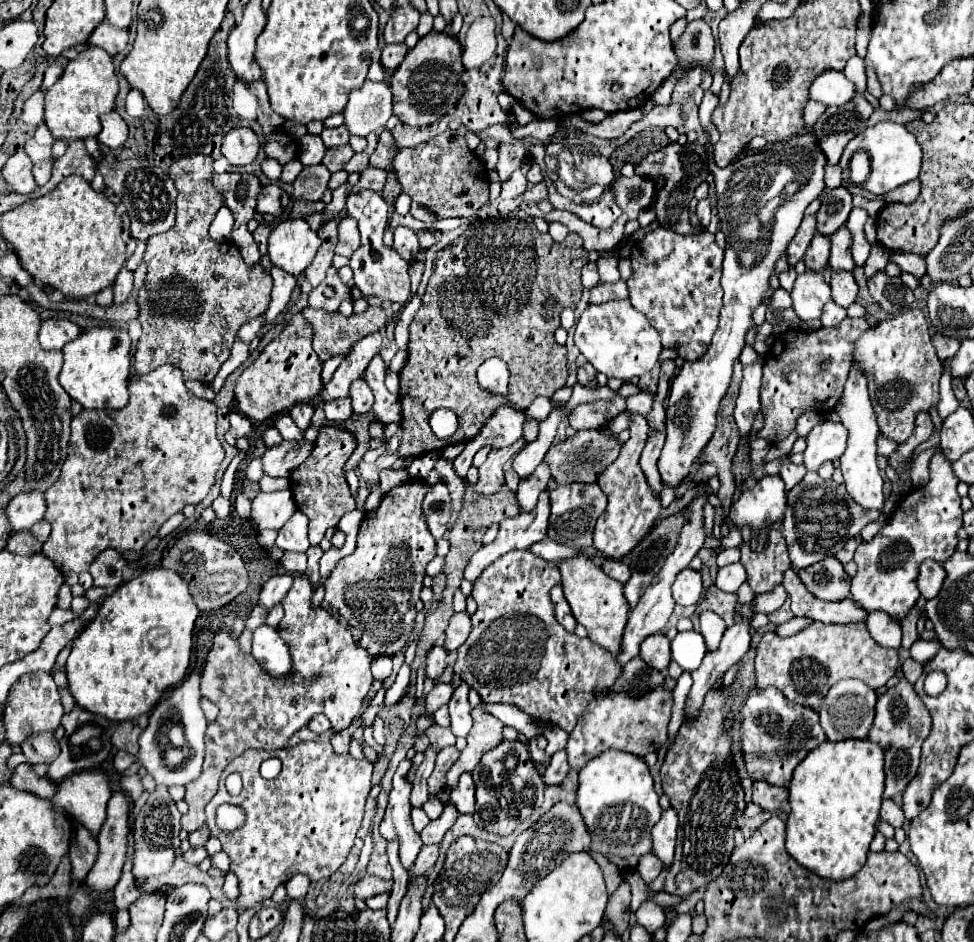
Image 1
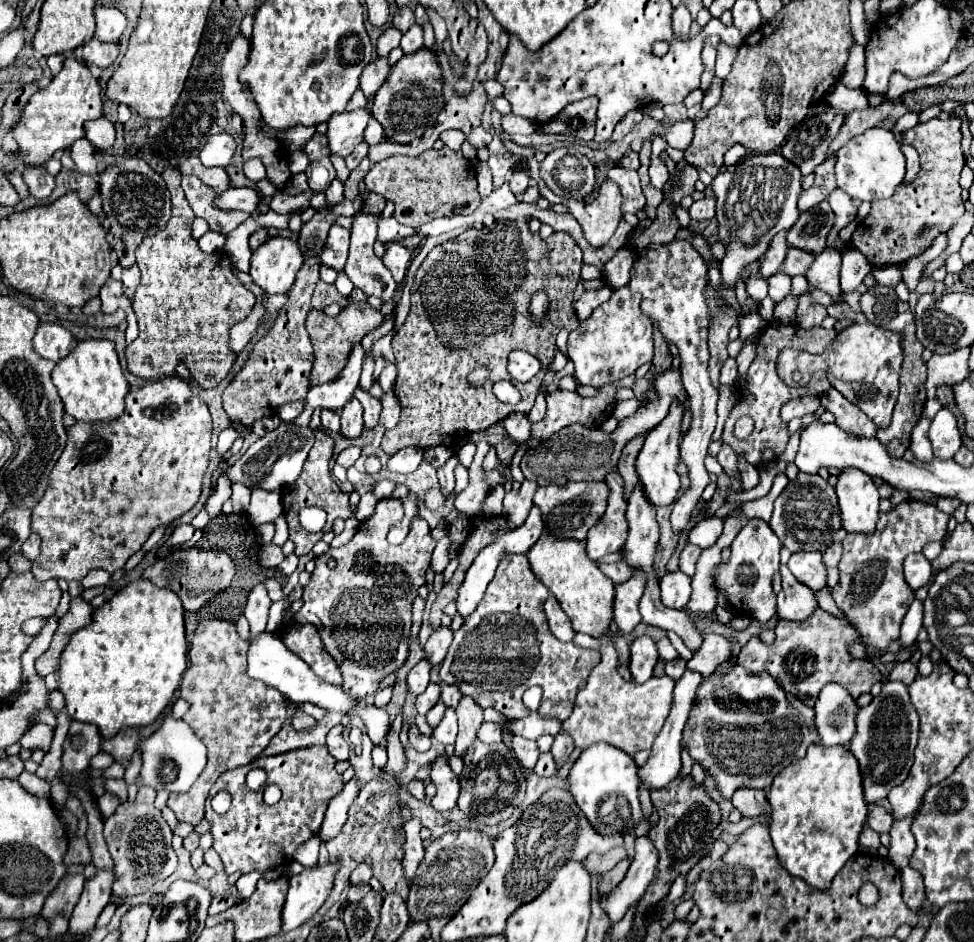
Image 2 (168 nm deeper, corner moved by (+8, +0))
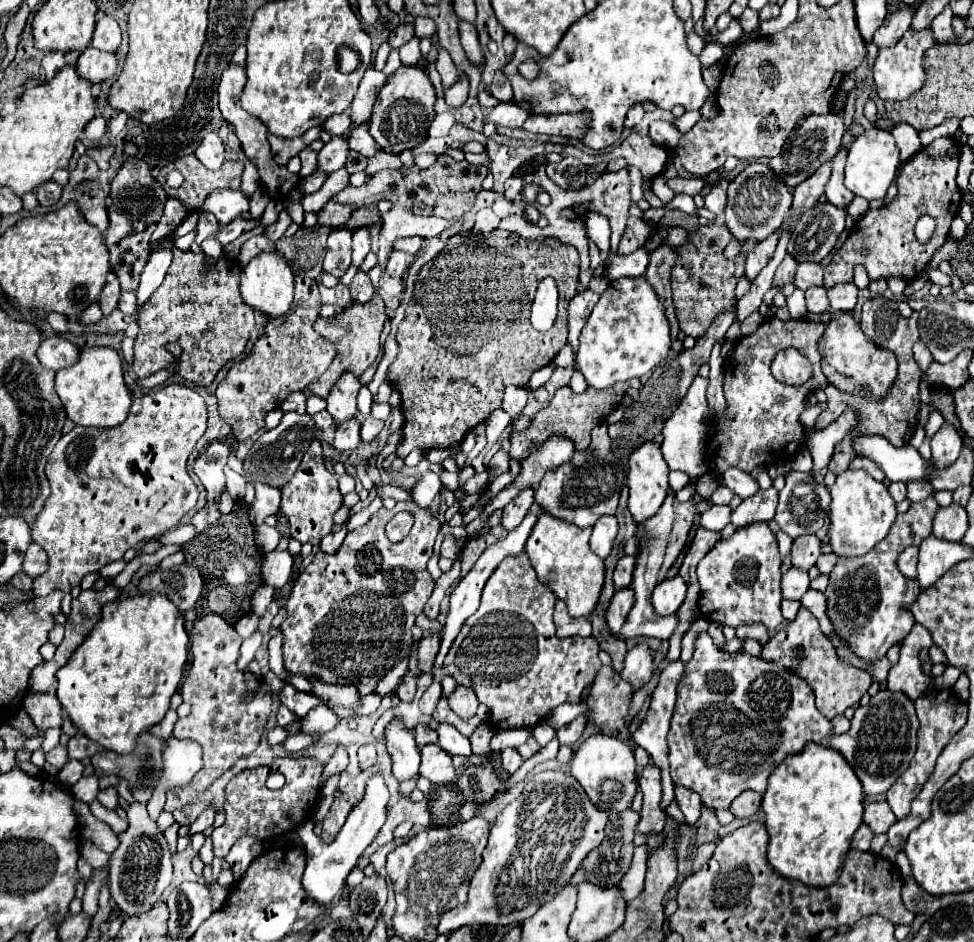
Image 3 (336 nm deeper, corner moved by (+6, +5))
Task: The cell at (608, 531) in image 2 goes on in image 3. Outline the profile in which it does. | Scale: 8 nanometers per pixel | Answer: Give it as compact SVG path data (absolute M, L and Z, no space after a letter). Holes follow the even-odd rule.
M602 515L594 529L592 529L592 537L590 537L590 549L606 559L610 549L614 547L614 541L616 541L616 535L618 535L618 521L614 515Z

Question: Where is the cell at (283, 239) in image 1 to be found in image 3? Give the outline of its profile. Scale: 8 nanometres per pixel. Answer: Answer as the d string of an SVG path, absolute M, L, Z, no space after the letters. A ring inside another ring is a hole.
M258 253L244 269L240 279L240 293L246 305L262 311L266 317L284 315L294 299L294 273L290 261L282 253Z

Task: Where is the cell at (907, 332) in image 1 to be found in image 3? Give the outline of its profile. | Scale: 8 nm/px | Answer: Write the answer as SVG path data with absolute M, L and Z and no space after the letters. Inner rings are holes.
M838 313L826 325L826 331L820 341L822 353L822 371L828 377L828 383L840 391L852 395L868 395L874 401L882 401L894 385L898 373L898 359L888 349L878 347L868 335L860 329L860 323L850 313Z

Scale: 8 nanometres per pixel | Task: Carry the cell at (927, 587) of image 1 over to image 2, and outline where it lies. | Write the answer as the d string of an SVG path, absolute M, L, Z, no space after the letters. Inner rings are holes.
M910 554L904 560L904 578L912 590L918 590L924 586L932 576L932 566L924 558L924 554Z

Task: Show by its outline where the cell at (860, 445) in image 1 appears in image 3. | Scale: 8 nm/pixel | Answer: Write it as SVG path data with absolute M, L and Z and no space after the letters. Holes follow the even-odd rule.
M844 471L836 477L836 483L830 487L832 503L832 527L830 527L830 545L832 551L842 555L862 555L868 553L878 541L882 541L894 523L896 503L890 497L884 483L872 479L866 471Z

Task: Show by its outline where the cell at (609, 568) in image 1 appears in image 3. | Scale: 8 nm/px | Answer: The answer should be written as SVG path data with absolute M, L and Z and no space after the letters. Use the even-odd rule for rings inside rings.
M624 555L624 557L618 559L616 571L614 571L614 587L616 587L616 589L630 587L630 583L632 583L632 573L634 573L634 565L636 565L636 559L634 559L634 557Z

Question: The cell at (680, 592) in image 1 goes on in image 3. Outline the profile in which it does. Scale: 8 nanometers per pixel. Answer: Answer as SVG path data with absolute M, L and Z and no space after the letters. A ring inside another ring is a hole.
M680 575L672 579L664 579L662 583L656 585L652 593L652 605L658 615L672 615L680 609L680 605L686 599L686 581L682 581Z

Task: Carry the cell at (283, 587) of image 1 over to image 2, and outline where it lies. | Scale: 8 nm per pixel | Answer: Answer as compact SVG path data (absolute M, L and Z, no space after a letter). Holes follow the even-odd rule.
M256 584L252 588L252 592L248 594L248 604L244 608L244 616L250 622L250 638L256 638L256 634L262 634L266 630L266 622L268 622L268 608L270 608L272 600L268 598L268 592L262 584Z

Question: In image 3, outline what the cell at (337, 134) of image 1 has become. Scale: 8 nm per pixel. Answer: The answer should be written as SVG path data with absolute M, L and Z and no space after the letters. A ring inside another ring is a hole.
M310 145L310 147L306 147L306 149L300 151L300 155L298 155L298 157L302 159L300 177L308 177L310 173L316 171L316 167L318 167L318 149L320 149L320 147Z

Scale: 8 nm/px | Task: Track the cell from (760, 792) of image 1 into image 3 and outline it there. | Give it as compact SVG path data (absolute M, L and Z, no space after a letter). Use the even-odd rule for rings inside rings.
M744 791L732 801L730 811L736 817L752 817L754 813L760 811L760 807L762 807L762 795L756 791Z

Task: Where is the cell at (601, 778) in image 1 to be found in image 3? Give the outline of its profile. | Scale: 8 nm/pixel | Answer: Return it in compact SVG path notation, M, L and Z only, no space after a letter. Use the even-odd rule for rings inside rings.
M596 733L588 737L580 749L574 753L570 763L572 777L582 785L586 795L600 811L606 811L610 817L620 815L622 811L630 809L632 799L638 791L638 777L636 777L636 761L634 751L628 743L618 741L616 737L606 737Z

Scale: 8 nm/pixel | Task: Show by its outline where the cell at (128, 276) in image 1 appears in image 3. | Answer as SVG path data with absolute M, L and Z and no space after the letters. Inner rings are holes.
M112 279L104 285L104 289L100 293L100 299L98 299L98 303L102 307L102 313L110 315L118 307L118 299L120 299L120 283L118 283L118 279Z

